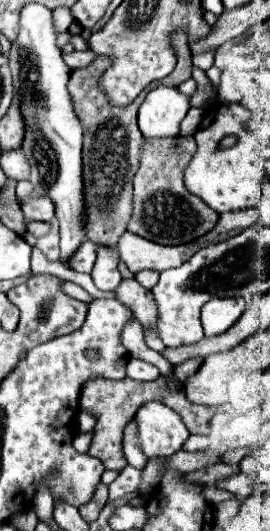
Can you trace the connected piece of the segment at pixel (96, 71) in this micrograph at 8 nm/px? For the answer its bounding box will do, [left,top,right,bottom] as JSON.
[68,56,146,248]

